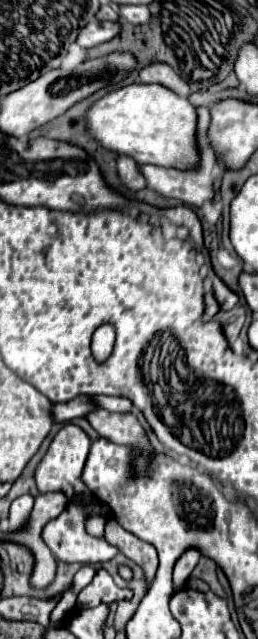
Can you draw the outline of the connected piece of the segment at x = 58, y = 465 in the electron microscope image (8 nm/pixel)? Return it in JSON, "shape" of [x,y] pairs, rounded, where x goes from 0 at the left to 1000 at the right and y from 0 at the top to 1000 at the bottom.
{"shape":[[[252,662],[236,668],[236,674],[213,681],[213,687],[190,696],[190,706],[174,709],[174,715],[159,718],[159,725],[136,734],[136,756],[151,772],[182,772],[182,768],[244,768],[260,775],[260,781],[306,781],[306,778],[353,778],[353,768],[314,756],[314,737],[345,709],[345,696],[353,687],[345,681],[283,662]]]}

